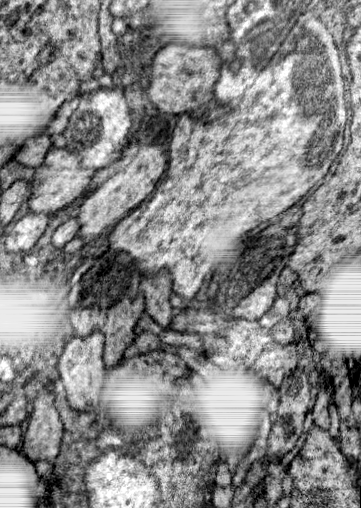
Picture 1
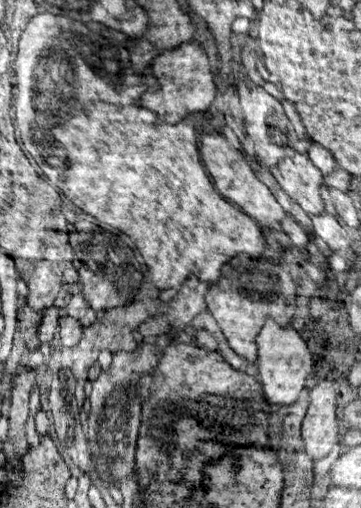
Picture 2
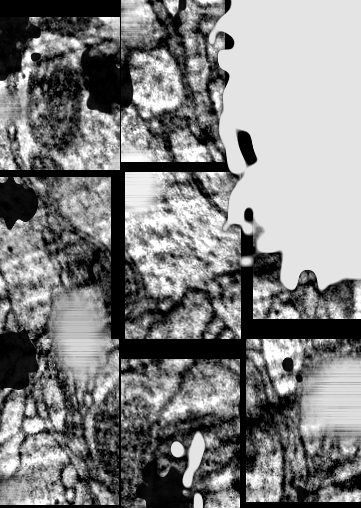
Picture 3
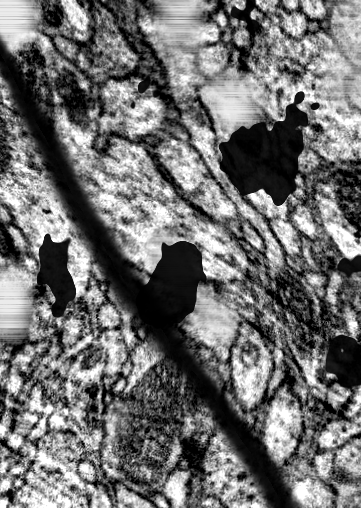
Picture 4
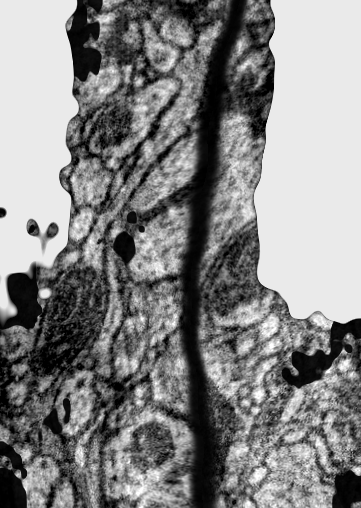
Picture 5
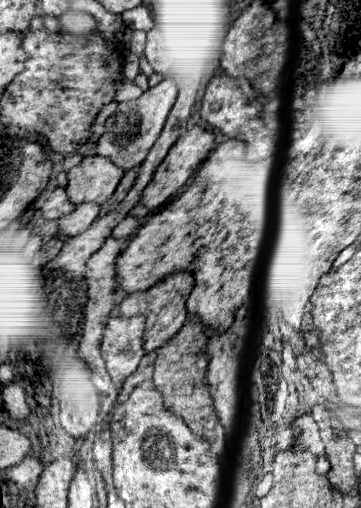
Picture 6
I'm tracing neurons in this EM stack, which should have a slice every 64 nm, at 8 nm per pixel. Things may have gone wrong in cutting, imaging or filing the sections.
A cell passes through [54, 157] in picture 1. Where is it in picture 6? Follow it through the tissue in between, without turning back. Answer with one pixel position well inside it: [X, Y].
[92, 183]

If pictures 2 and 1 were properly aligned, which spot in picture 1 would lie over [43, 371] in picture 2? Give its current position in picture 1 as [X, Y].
[318, 365]

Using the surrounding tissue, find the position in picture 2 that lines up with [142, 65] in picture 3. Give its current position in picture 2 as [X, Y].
[161, 73]

